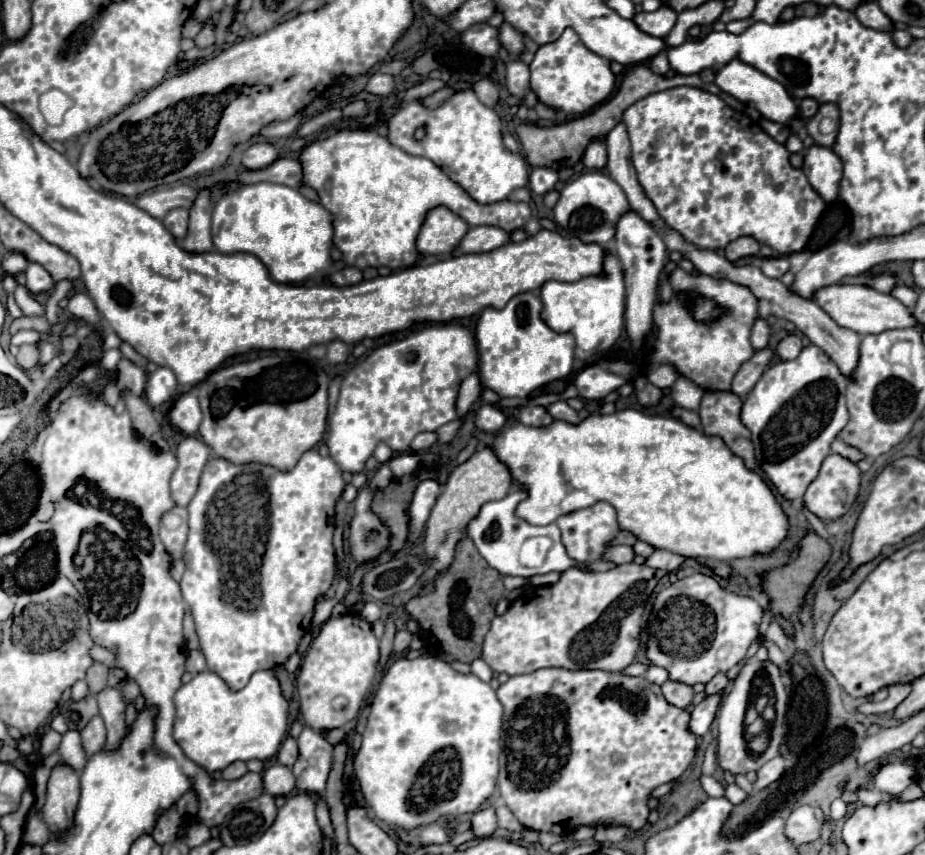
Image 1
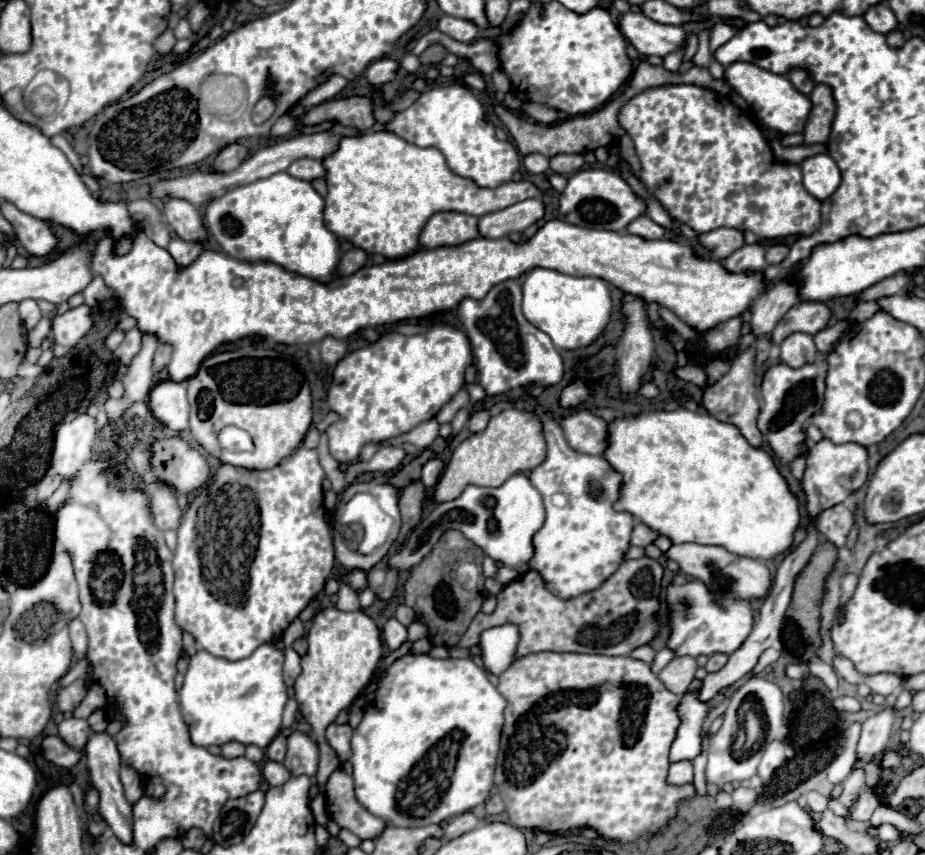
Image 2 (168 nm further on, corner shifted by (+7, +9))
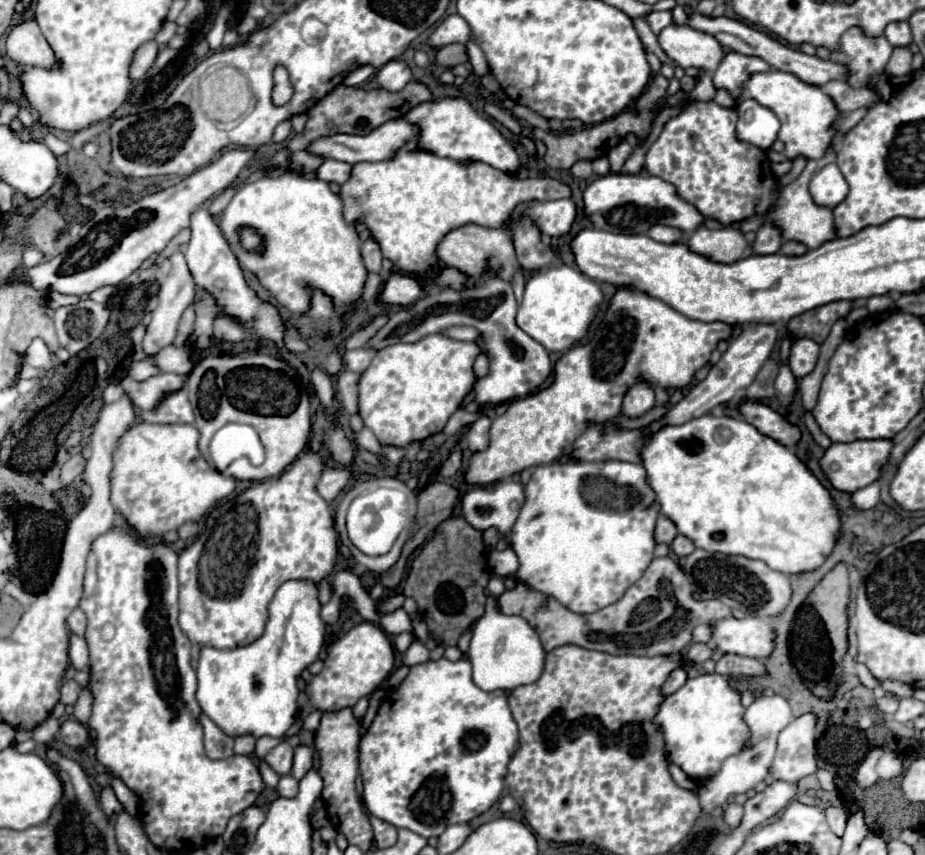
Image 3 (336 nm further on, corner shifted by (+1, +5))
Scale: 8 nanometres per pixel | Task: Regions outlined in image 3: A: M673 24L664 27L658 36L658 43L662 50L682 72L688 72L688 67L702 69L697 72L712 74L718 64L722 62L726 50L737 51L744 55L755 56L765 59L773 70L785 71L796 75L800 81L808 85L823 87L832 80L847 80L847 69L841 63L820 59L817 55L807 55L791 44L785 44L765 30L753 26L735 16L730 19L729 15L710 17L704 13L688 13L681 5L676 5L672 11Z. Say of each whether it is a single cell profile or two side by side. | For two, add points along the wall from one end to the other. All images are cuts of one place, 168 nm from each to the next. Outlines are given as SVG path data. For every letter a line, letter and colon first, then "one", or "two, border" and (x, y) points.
A: two, border (673, 24), (685, 24), (705, 31), (711, 34), (726, 49)

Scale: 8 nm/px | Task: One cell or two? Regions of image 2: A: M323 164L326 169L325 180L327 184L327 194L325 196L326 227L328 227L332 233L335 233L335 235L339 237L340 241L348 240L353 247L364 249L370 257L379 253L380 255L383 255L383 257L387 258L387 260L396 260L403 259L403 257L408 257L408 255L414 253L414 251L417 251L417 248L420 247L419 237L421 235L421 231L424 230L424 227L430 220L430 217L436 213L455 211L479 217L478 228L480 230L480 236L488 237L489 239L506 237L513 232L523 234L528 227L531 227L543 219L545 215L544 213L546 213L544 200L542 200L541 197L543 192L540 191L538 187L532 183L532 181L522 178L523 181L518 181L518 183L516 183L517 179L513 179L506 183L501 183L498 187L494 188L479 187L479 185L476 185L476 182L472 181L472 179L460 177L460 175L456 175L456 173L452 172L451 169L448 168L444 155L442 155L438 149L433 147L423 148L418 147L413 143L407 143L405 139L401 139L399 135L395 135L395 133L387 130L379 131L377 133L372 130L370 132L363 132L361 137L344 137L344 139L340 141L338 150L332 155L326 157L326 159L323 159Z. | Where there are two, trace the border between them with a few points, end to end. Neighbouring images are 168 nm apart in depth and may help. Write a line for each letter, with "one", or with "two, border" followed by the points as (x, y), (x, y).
A: two, border (541, 198), (524, 198), (498, 210), (487, 212), (479, 218)

